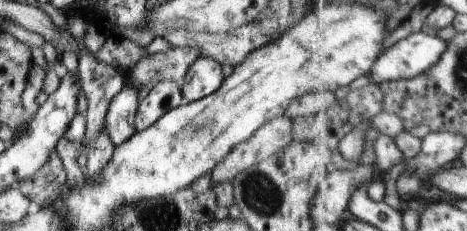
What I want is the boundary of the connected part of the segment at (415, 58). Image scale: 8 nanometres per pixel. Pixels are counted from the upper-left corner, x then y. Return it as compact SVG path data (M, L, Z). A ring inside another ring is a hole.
M420 30L410 34L380 56L369 74L370 83L382 85L387 81L420 77L440 63L444 53L448 51L448 45L449 42L434 32Z

